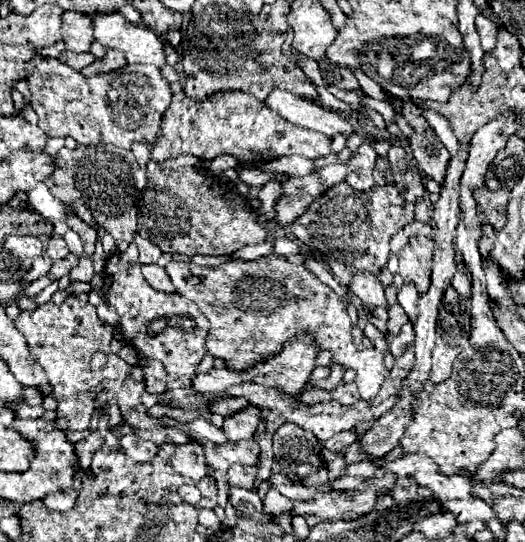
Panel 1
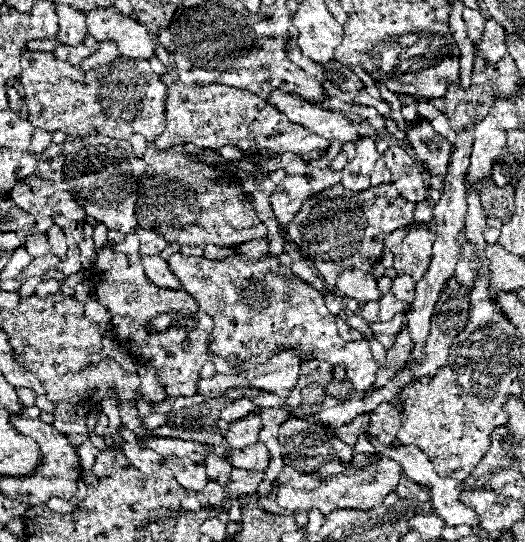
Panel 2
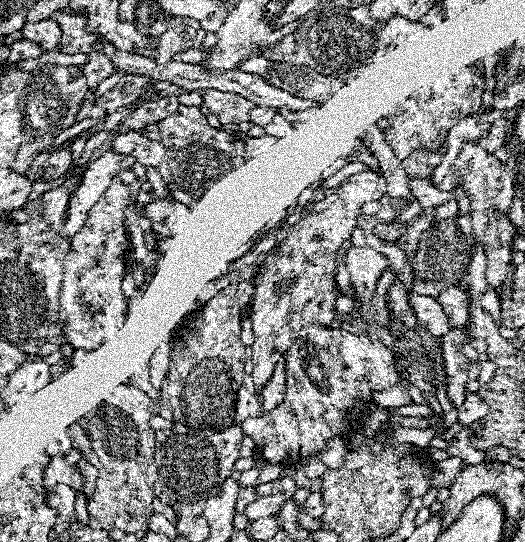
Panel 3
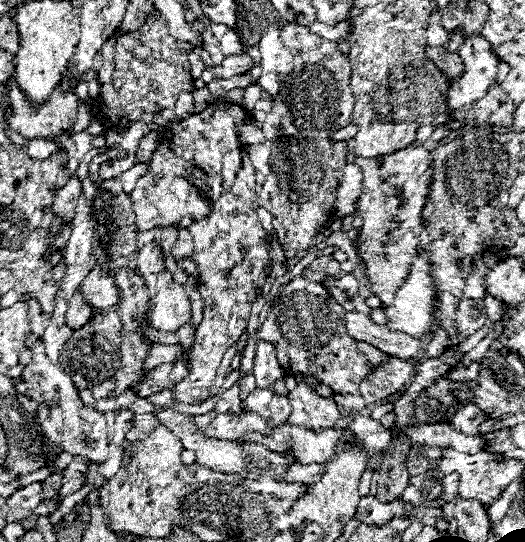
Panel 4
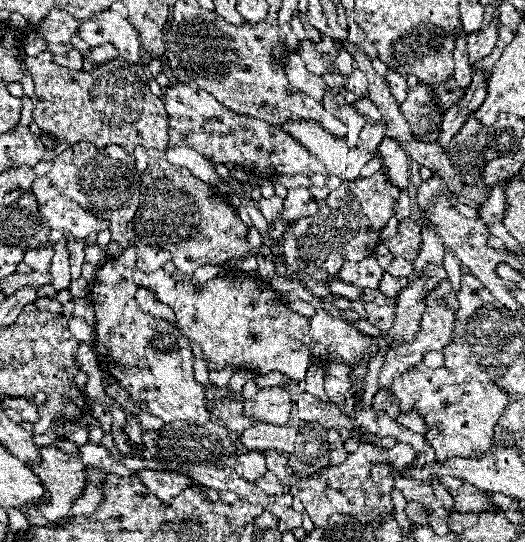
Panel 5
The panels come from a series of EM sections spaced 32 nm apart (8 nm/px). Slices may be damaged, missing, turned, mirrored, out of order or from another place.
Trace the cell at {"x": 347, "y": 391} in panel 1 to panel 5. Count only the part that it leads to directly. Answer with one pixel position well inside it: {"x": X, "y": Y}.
{"x": 339, "y": 388}

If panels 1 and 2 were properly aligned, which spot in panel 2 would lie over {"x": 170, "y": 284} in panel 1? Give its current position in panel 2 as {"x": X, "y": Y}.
{"x": 175, "y": 278}

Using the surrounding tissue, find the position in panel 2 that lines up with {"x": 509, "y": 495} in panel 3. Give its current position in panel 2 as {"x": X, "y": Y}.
{"x": 45, "y": 485}

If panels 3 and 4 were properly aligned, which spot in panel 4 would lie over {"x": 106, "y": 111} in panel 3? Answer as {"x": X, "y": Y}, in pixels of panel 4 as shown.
{"x": 443, "y": 379}

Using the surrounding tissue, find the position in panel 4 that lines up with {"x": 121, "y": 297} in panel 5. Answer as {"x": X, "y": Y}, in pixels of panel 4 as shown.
{"x": 222, "y": 134}

